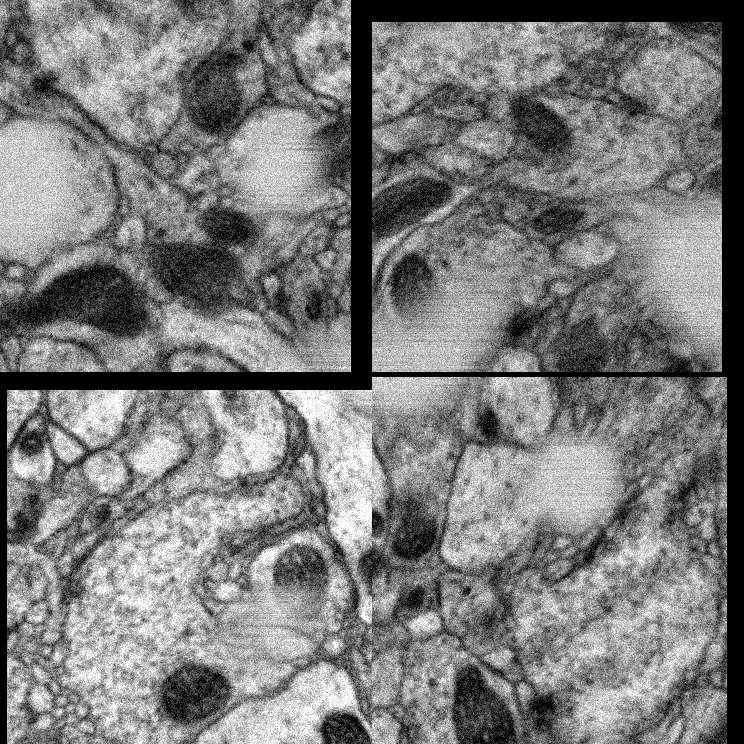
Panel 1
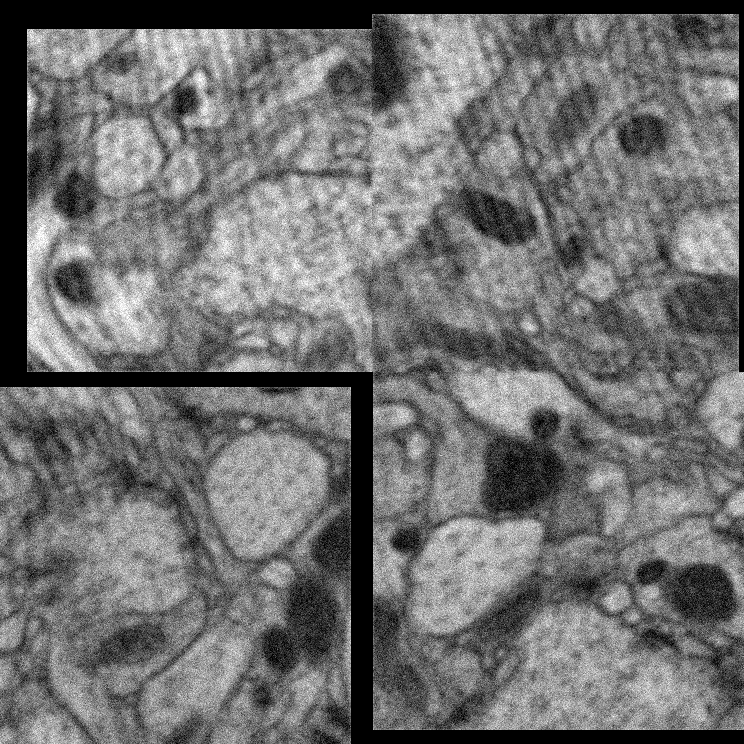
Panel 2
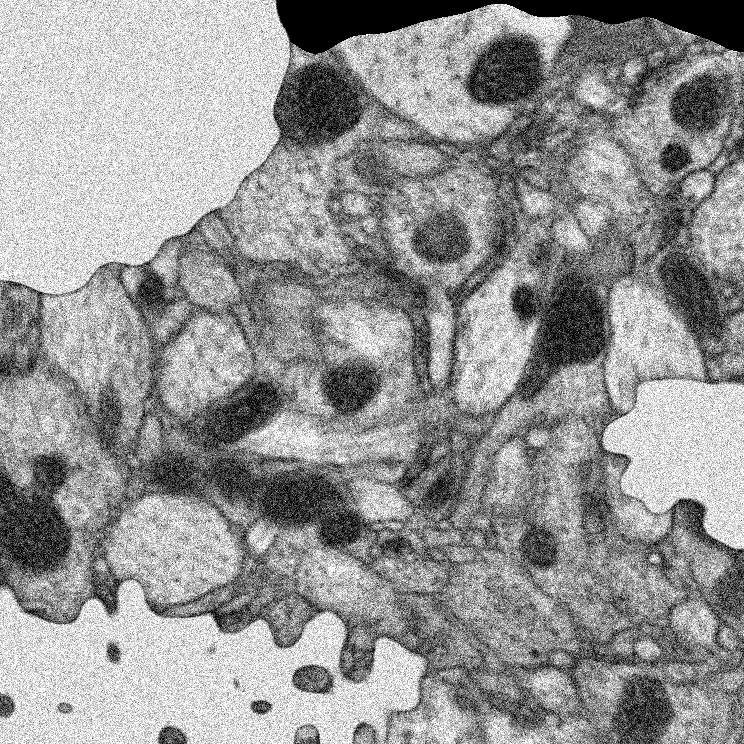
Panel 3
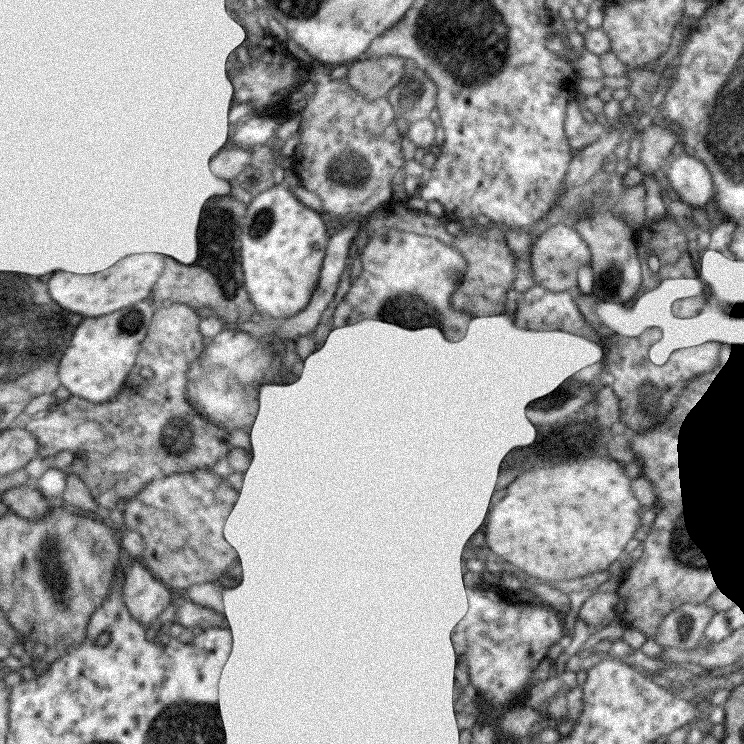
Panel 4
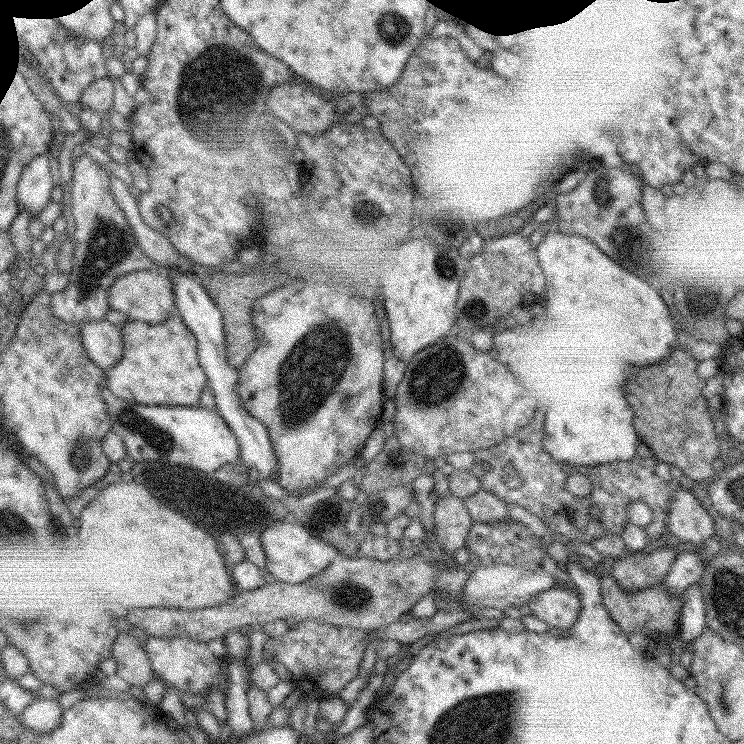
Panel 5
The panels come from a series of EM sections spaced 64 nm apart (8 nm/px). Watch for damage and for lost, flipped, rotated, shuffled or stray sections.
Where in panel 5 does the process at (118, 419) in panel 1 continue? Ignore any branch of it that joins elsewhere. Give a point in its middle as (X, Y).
(160, 369)

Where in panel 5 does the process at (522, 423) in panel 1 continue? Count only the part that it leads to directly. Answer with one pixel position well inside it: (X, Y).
(588, 425)

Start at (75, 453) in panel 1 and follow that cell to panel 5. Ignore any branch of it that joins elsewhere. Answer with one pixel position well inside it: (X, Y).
(100, 339)

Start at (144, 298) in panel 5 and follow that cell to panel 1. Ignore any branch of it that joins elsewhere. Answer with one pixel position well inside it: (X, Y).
(106, 473)

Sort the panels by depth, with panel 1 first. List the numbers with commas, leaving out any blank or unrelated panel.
1, 2, 3, 4, 5

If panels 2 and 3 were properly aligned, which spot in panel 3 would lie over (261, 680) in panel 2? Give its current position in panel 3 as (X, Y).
(374, 548)

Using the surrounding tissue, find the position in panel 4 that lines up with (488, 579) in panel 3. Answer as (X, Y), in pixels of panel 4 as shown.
(214, 496)

